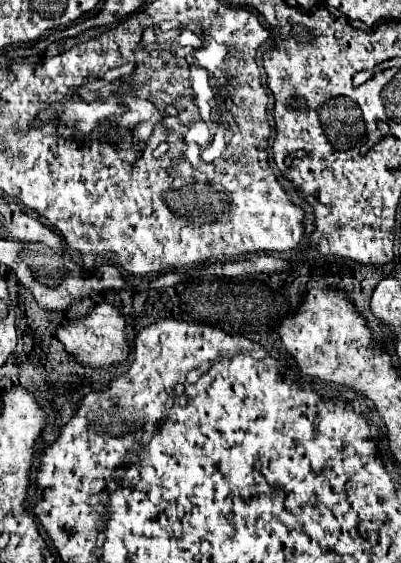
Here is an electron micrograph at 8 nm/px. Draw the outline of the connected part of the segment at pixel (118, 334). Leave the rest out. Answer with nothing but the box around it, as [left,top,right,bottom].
[58,302,128,368]

